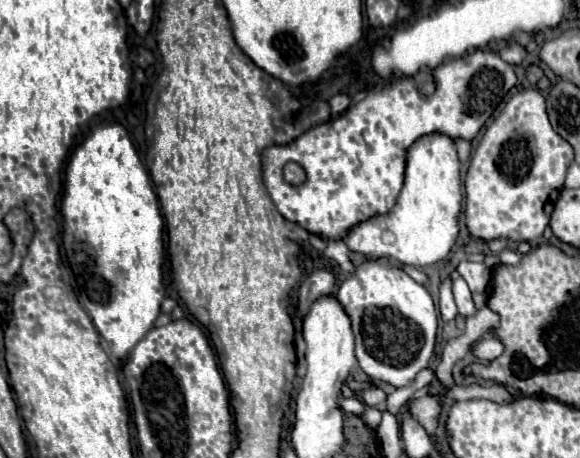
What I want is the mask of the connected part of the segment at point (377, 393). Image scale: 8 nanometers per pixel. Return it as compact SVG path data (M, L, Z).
M366 390L366 392L362 392L362 402L366 406L378 406L384 400L386 400L386 392L384 390Z

